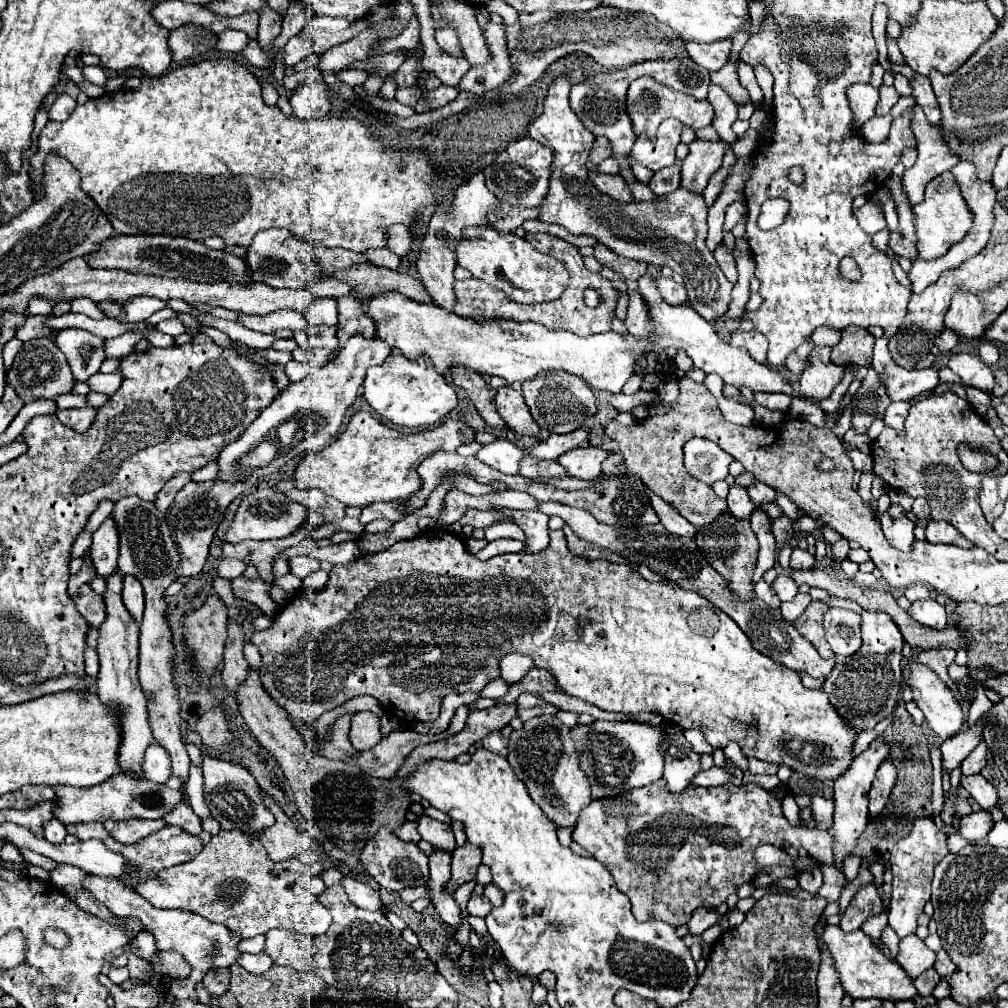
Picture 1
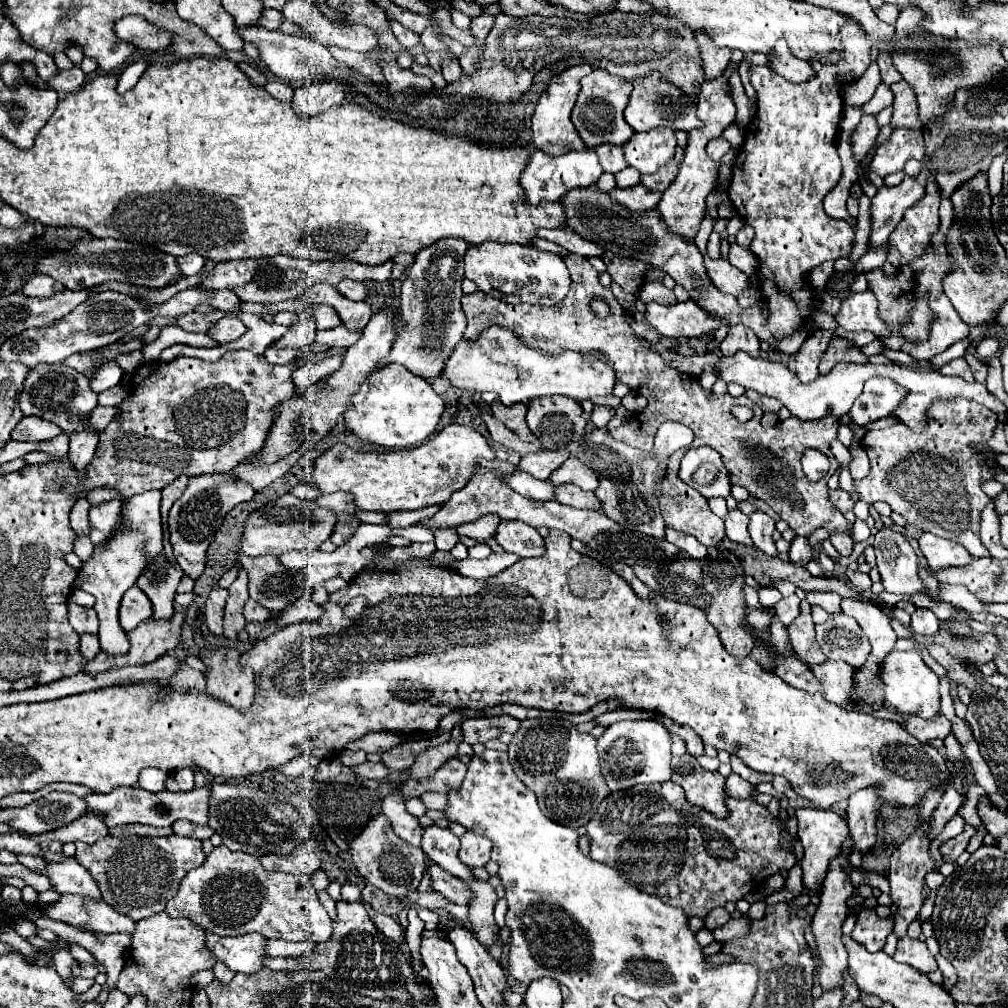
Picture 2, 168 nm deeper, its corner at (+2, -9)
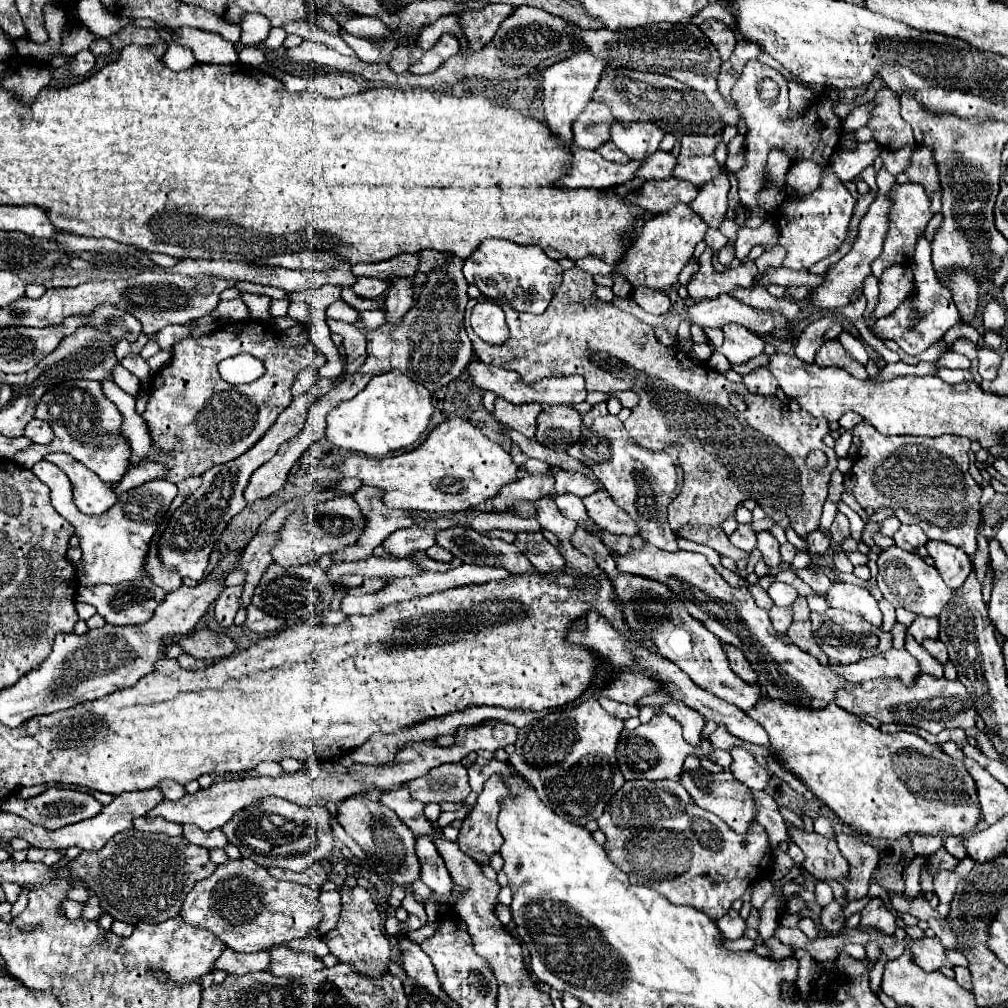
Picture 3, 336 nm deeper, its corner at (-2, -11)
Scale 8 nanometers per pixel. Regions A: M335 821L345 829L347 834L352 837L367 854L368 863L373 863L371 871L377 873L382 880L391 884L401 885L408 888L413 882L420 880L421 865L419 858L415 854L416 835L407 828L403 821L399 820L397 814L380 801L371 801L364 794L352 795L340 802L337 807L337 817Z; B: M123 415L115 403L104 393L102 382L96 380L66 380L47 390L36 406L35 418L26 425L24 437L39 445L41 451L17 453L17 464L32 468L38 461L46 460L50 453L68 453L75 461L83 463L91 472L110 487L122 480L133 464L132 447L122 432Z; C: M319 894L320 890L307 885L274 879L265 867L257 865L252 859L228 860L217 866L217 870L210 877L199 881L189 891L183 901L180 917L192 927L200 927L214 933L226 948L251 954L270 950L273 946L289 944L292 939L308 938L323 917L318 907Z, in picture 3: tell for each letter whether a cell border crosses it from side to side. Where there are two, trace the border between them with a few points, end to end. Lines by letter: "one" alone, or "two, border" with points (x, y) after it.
A: one
B: two, border (35, 418), (43, 420), (53, 431), (52, 440), (42, 444)
C: one

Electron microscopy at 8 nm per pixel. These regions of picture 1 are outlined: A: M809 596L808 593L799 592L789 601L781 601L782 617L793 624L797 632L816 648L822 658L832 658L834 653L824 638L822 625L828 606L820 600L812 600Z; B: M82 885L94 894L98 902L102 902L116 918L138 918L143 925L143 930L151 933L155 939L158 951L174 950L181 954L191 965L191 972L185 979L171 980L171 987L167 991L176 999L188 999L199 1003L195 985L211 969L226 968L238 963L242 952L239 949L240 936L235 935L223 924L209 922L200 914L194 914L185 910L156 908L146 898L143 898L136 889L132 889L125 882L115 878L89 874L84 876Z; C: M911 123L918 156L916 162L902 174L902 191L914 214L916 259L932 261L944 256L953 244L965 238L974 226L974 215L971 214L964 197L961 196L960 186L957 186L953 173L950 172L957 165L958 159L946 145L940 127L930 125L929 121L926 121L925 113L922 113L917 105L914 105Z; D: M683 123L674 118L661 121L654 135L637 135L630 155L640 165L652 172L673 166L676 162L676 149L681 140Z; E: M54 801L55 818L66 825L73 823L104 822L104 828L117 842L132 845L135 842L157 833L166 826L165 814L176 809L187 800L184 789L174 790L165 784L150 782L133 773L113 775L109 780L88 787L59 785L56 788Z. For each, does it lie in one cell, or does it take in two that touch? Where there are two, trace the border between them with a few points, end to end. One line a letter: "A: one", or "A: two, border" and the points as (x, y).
A: two, border (811, 598), (802, 612), (791, 622)
B: one
C: two, border (949, 171), (941, 172), (933, 177), (924, 187), (921, 200), (912, 206)
D: one
E: two, border (161, 819), (133, 817), (119, 821), (109, 819), (104, 823)

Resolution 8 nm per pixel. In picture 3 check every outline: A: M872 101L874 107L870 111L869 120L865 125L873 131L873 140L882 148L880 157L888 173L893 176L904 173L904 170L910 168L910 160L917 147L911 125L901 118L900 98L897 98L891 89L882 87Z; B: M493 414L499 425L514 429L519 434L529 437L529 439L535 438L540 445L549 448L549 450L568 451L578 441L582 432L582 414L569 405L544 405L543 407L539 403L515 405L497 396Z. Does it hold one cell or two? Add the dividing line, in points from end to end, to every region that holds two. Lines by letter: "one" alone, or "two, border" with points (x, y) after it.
A: two, border (915, 146), (904, 145), (898, 148), (882, 149)
B: two, border (543, 407), (537, 416), (534, 437)

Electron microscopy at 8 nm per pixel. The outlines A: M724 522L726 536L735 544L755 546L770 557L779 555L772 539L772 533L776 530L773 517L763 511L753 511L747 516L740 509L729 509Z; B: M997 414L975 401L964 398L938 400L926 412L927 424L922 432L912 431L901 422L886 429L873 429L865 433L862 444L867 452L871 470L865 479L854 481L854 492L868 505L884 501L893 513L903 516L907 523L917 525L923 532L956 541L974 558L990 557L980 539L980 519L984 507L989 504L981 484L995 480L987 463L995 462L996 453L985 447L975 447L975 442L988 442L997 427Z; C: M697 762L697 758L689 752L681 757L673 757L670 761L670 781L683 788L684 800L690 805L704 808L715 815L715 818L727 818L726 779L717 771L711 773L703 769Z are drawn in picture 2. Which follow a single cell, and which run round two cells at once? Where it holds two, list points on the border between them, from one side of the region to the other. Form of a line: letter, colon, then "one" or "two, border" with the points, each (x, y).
A: two, border (749, 516), (747, 530), (753, 545)
B: one
C: one

